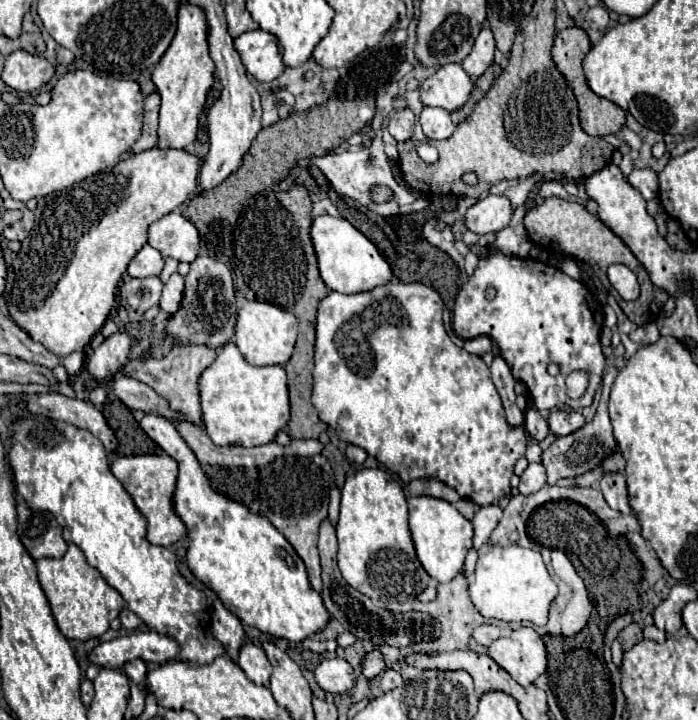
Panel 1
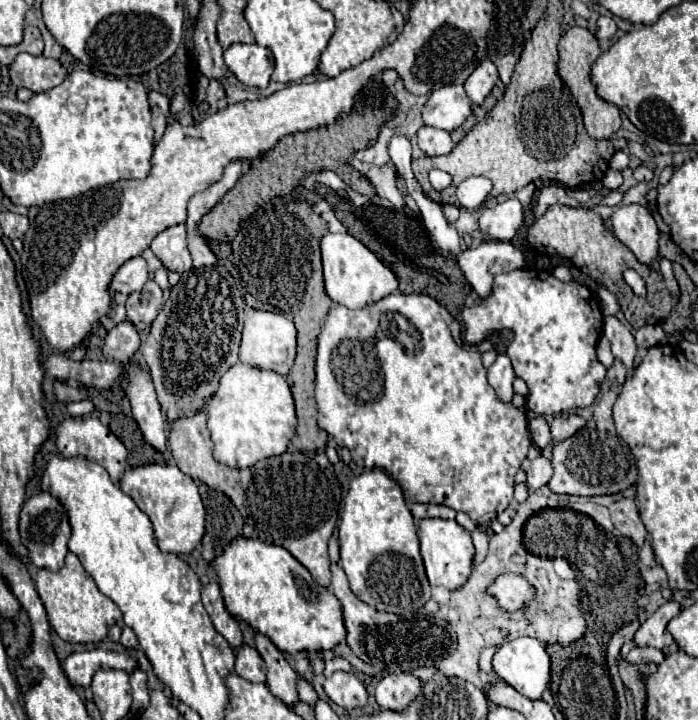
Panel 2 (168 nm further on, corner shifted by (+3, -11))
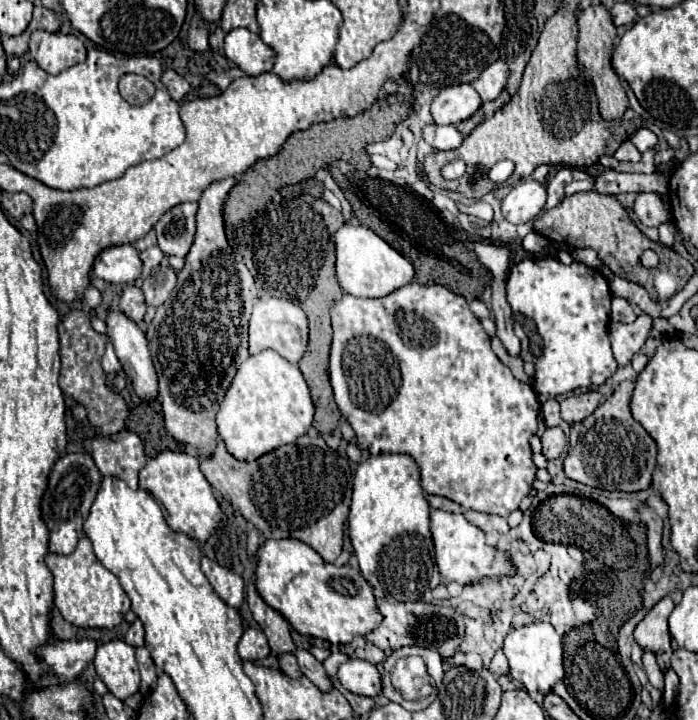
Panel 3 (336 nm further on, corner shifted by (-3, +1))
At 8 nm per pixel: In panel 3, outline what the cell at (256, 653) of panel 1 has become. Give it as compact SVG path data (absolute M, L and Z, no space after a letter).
M249 628L239 640L239 656L243 660L263 660L269 656L269 644L261 628Z

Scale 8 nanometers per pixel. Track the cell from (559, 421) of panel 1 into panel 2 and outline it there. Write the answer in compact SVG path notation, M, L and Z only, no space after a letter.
M561 414L561 416L553 418L553 422L551 422L551 436L553 436L553 440L561 442L561 440L571 438L583 426L585 426L585 420L581 416L577 416L577 414Z

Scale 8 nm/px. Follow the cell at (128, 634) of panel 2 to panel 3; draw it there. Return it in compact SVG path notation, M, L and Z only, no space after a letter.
M135 620L129 628L129 632L125 634L125 642L131 646L143 646L143 624L139 620Z

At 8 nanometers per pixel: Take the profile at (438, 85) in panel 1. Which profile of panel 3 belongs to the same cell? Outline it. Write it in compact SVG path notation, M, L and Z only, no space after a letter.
M457 84L443 88L431 104L431 114L435 124L459 124L471 118L481 106L481 98L471 84Z

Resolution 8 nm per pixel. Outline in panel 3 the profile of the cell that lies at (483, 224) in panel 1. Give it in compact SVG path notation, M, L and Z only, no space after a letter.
M527 180L517 184L503 200L503 216L513 224L523 224L533 220L545 206L547 188L537 180Z

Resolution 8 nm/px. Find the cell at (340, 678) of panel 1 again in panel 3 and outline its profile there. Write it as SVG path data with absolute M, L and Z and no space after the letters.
M349 658L345 664L339 666L337 678L353 694L375 698L381 692L381 674L377 666L367 660Z

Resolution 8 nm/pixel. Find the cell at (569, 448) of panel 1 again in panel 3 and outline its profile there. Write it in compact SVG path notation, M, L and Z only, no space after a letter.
M635 380L621 382L619 388L591 414L591 452L589 452L589 420L571 426L569 452L565 458L565 474L587 486L619 492L647 490L655 470L657 444L647 430L633 420L629 402L635 388Z

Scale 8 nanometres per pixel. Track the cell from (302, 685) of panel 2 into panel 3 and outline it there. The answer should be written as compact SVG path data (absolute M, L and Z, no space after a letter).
M285 652L285 654L279 654L279 666L281 666L281 670L285 672L285 674L289 674L289 676L299 676L301 672L299 672L299 666L297 666L297 660L295 660L295 654L291 654L291 652Z

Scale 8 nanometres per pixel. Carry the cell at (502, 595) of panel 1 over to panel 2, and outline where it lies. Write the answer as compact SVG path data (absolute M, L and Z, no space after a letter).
M515 572L497 576L497 580L489 584L487 592L497 600L497 606L505 612L525 610L537 598L537 590L533 588L533 584L525 576Z

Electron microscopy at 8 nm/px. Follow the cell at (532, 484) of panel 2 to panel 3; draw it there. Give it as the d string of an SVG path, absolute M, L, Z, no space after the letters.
M559 426L547 428L541 436L541 442L543 442L543 454L547 460L555 460L567 446L567 438Z

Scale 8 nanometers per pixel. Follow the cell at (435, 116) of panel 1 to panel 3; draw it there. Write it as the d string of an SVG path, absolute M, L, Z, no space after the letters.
M429 124L423 130L423 140L433 146L435 150L455 150L461 146L463 136L455 126L439 126L439 124Z

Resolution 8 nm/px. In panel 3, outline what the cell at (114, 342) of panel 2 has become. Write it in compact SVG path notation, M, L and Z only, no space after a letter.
M127 286L123 290L123 296L121 296L121 302L119 302L119 310L125 312L133 322L141 322L143 320L143 314L145 314L145 298L143 298L143 292L141 288L137 286Z

